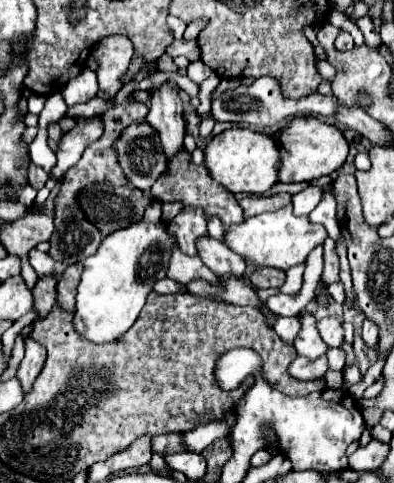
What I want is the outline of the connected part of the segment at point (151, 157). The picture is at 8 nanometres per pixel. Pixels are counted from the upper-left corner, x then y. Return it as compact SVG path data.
M132 123L122 133L122 139L114 143L114 149L118 151L118 163L126 179L140 191L148 191L166 171L166 155L150 123Z

